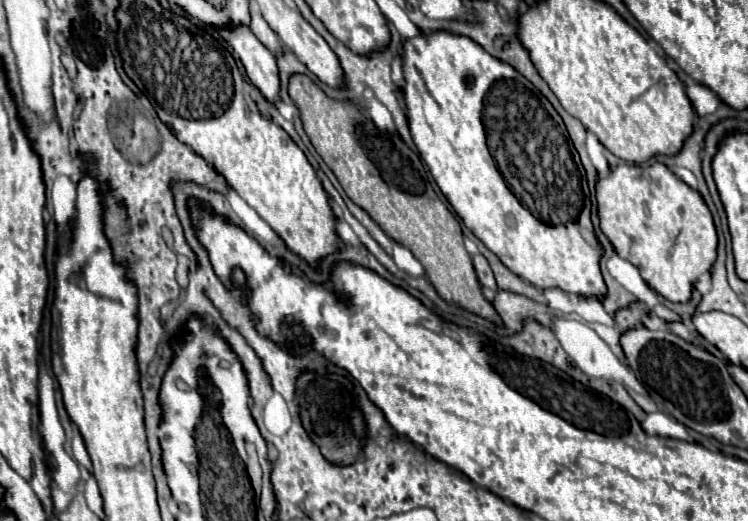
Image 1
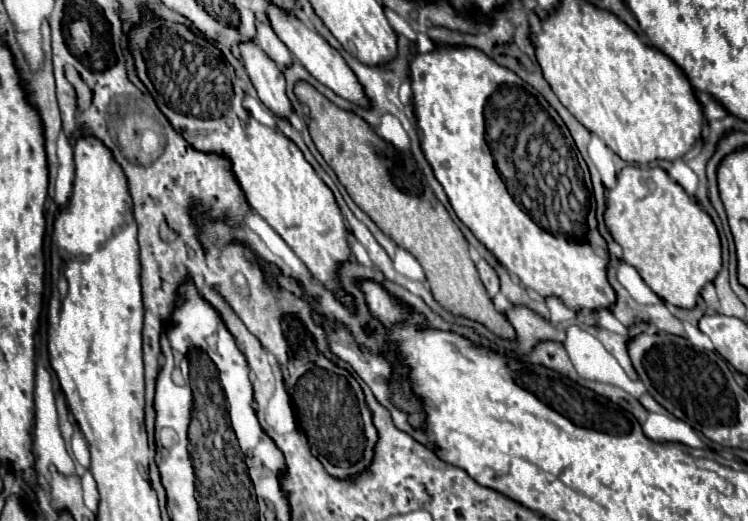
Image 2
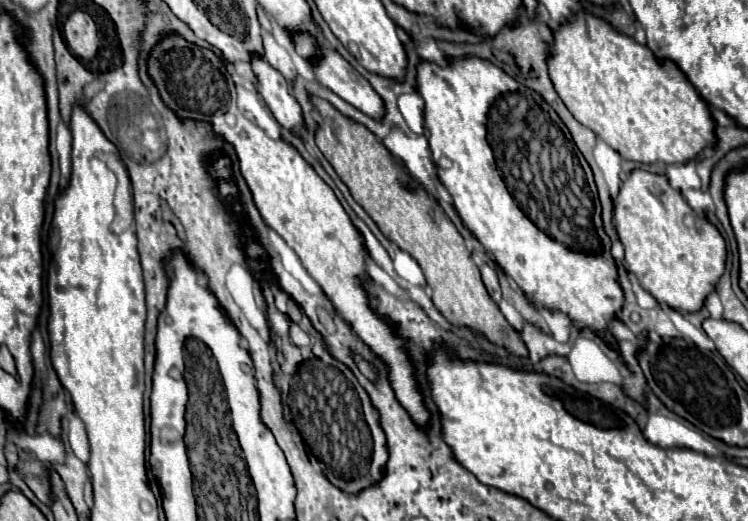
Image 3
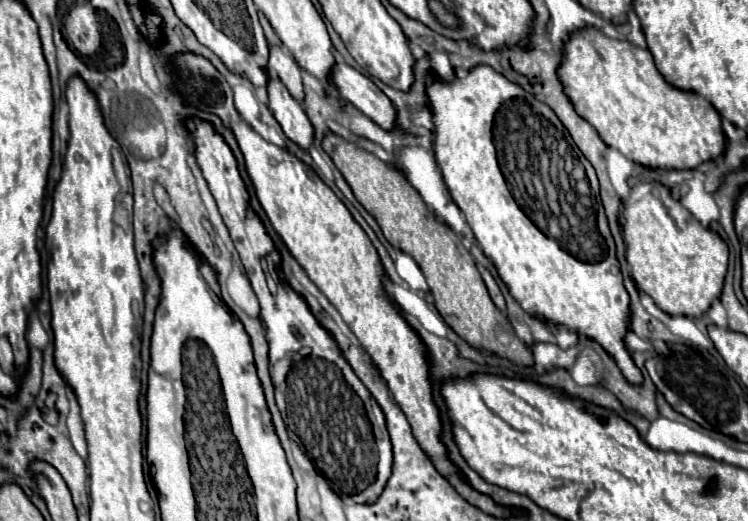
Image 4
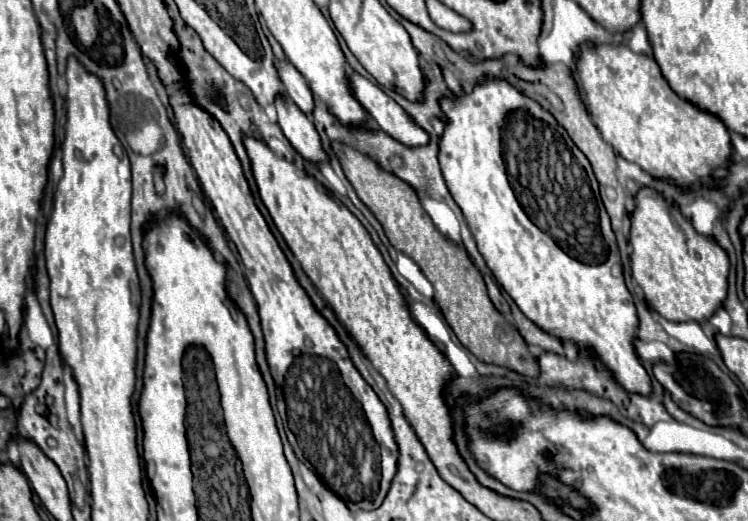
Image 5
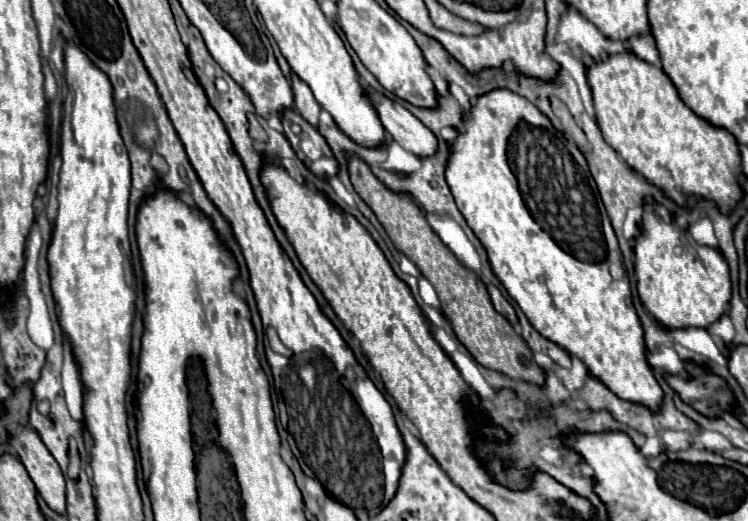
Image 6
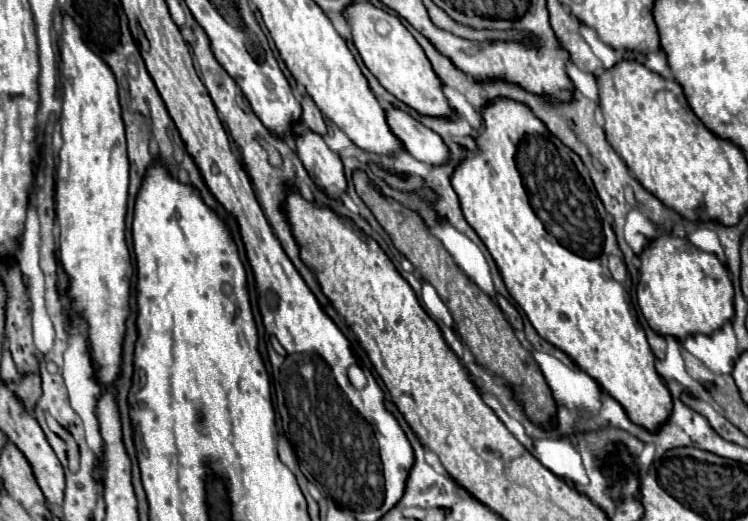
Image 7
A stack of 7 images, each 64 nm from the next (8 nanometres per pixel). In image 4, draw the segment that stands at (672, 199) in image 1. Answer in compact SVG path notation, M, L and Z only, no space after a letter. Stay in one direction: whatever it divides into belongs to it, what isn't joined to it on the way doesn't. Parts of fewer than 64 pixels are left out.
M638 180L630 186L628 198L622 200L622 238L626 242L626 260L632 268L632 278L640 290L654 298L660 310L676 316L700 316L704 314L712 300L720 296L726 268L728 268L728 246L726 242L702 226L682 204L672 198L670 190L654 180Z

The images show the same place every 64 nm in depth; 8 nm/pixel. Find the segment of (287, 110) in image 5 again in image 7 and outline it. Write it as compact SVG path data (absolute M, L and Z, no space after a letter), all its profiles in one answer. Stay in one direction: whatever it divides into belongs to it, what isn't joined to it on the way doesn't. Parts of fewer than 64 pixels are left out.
M296 124L294 134L296 154L312 180L326 190L328 196L338 198L340 192L346 190L346 178L338 156L328 148L322 136L316 136L316 132L308 130L304 124Z

